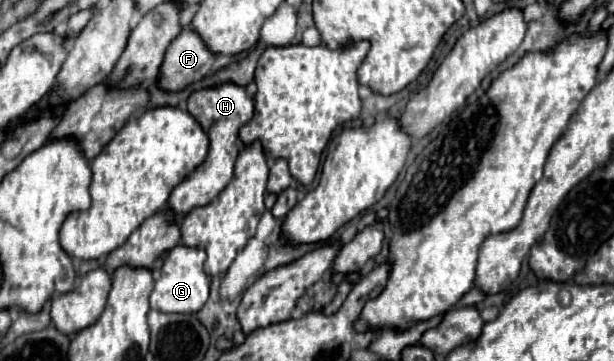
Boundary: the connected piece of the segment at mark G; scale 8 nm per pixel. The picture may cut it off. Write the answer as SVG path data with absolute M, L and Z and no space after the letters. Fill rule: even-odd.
M185 245L173 247L163 263L161 277L157 279L151 293L151 309L159 309L163 313L197 313L209 299L209 277L203 271L203 261L203 249Z

